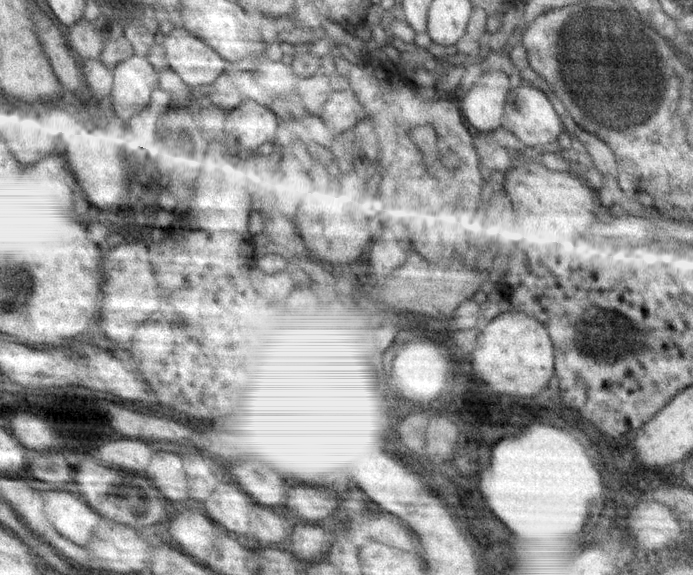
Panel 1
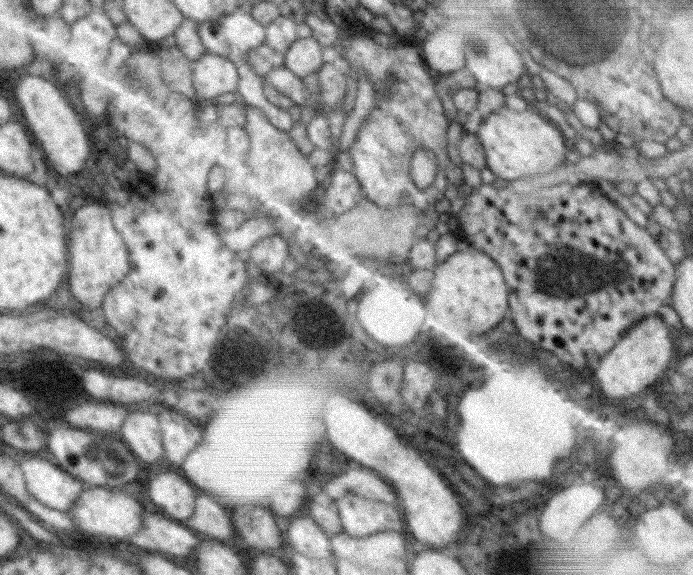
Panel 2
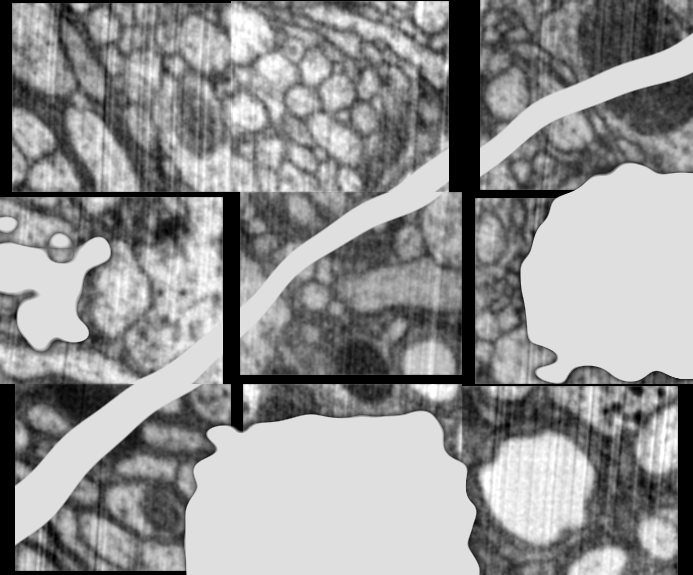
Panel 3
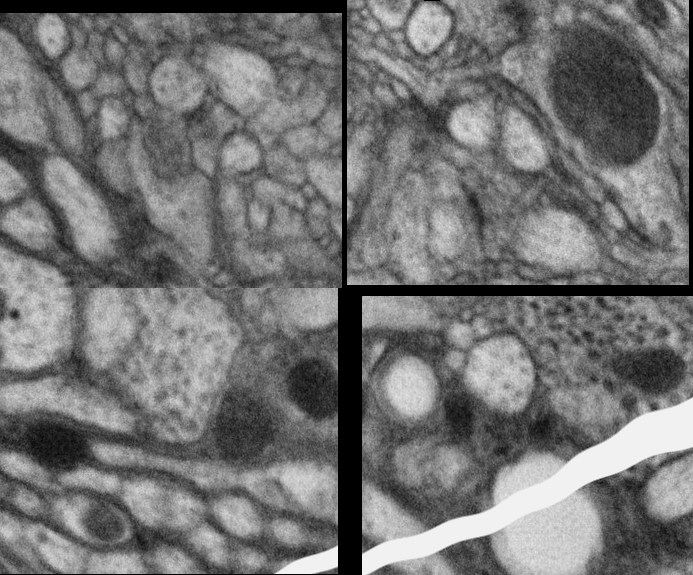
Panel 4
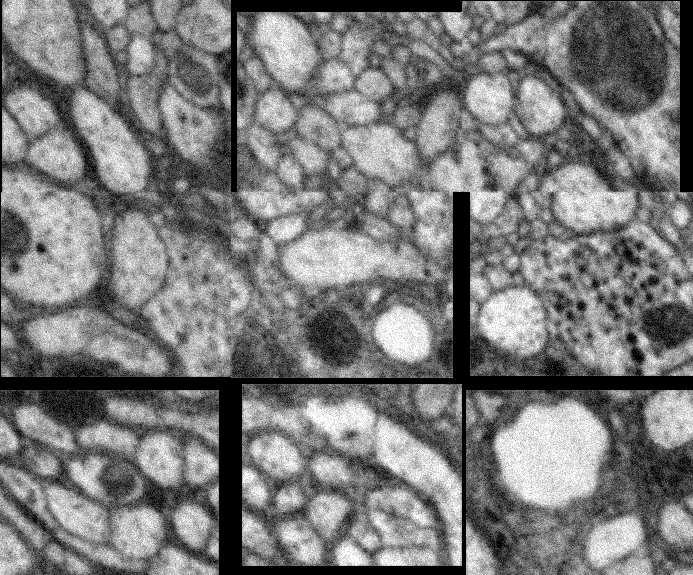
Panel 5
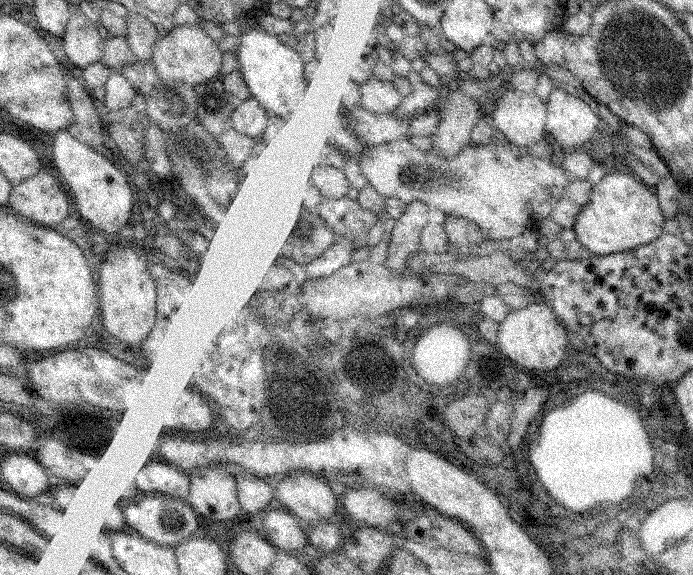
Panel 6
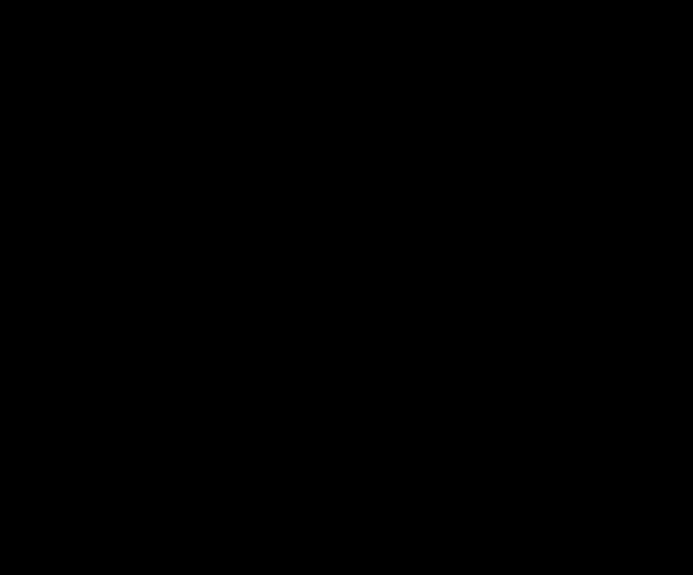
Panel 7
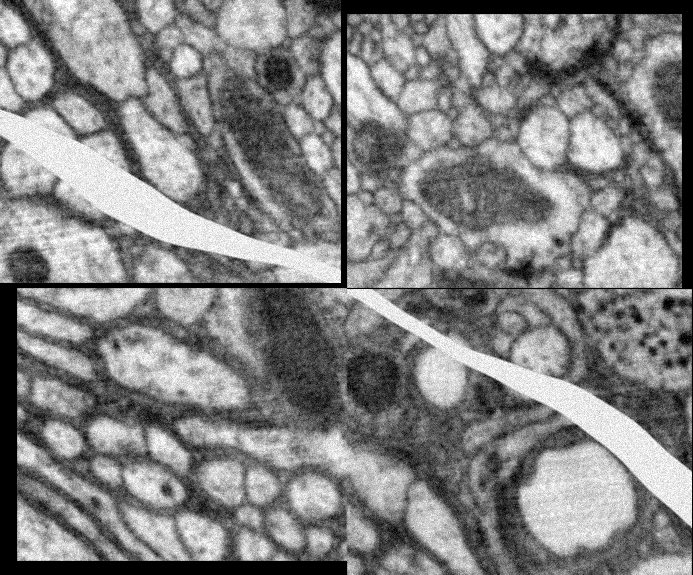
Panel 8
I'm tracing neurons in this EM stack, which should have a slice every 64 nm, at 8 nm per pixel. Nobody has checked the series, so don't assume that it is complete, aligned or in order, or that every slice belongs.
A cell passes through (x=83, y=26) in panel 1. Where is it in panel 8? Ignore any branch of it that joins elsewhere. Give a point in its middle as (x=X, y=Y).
(x=156, y=10)

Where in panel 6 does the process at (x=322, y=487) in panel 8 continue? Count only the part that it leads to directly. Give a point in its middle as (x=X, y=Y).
(x=312, y=501)

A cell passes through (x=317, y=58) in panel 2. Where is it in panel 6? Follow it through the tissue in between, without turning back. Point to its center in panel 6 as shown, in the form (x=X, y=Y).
(x=379, y=97)

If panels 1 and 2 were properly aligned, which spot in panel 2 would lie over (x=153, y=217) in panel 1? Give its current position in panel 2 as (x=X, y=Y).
(x=112, y=178)

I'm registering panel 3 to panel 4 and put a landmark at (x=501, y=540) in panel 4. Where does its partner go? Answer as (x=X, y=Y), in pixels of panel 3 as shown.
(x=496, y=491)

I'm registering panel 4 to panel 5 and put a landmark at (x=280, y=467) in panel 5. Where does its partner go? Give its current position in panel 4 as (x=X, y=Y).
(x=249, y=530)

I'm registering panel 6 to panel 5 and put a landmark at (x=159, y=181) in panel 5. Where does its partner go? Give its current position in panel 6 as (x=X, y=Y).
(x=135, y=211)

